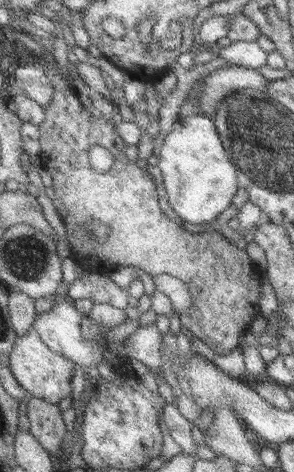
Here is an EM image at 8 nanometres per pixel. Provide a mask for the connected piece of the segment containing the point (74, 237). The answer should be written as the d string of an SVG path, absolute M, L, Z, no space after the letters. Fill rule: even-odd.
M46 65L47 75L55 84L55 98L51 106L46 109L45 121L39 127L40 146L42 152L54 152L53 166L48 164L47 171L53 176L55 199L52 201L61 220L65 224L72 250L76 252L80 264L86 270L99 270L99 272L112 272L118 266L140 267L146 269L155 277L168 275L181 278L190 285L191 293L195 298L193 308L179 310L182 326L190 330L191 334L205 343L214 353L225 355L239 347L240 338L244 330L250 326L254 318L260 316L260 280L258 276L263 273L248 257L245 250L240 250L229 242L228 239L212 230L210 233L194 233L184 230L176 222L172 222L160 208L158 202L158 190L150 168L146 168L139 161L130 160L126 156L126 142L118 132L117 125L112 119L96 118L90 111L84 108L77 89L68 84L57 74L57 70ZM100 145L108 149L114 156L113 165L105 173L98 173L90 167L90 146ZM91 220L99 220L107 224L112 230L109 246L100 244L87 229Z

